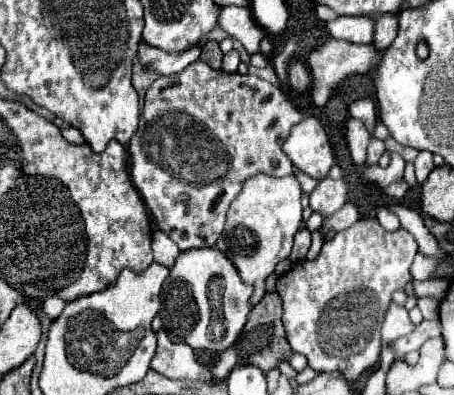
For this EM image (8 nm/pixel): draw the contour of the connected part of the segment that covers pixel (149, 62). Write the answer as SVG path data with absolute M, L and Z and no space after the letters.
M141 41L141 45L139 45L139 63L149 73L175 75L175 73L183 71L189 63L197 61L199 53L201 53L199 45L195 45L195 49L187 49L183 53L163 53L161 49L155 49L149 43Z

